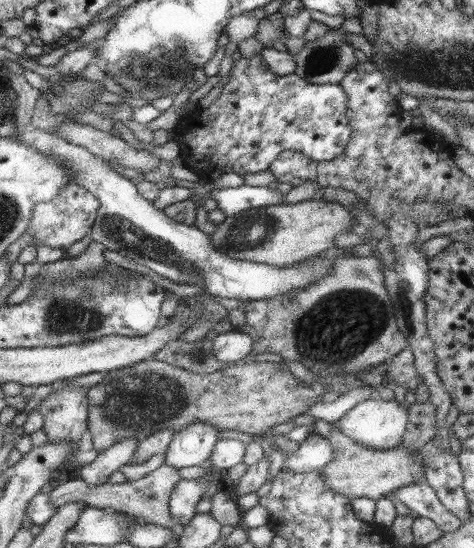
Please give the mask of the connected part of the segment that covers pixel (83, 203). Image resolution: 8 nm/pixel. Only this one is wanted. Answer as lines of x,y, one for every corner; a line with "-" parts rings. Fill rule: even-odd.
78,184
65,185
53,201
36,204
27,233
34,237
35,247
47,245
54,249
68,249
72,247
72,243
80,241
88,233
92,223
95,223
98,209
99,199
92,196
86,188
79,187

